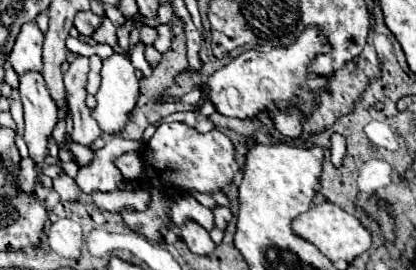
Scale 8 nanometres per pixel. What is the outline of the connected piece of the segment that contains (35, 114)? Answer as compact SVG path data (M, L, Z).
M25 73L19 77L19 95L25 111L25 133L23 139L29 147L29 157L35 161L37 181L51 189L51 177L43 173L45 157L49 155L49 139L57 125L57 107L45 87L41 73Z

